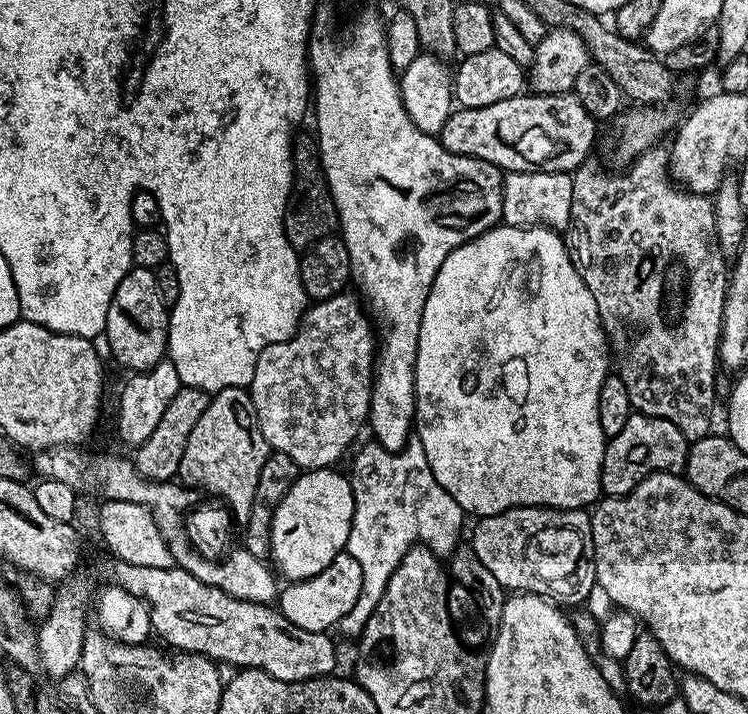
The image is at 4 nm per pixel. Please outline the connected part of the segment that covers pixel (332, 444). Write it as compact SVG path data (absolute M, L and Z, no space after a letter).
M348 295L315 301L305 311L300 327L289 340L271 344L266 346L266 350L256 353L254 374L250 378L252 411L269 449L290 454L302 470L332 468L335 460L355 442L360 427L363 424L365 427L370 420L368 411L372 405L372 377L378 340L375 335L372 337L374 324L365 305L355 295Z

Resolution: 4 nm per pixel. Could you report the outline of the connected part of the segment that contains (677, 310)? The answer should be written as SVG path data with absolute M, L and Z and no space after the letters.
M660 147L649 148L647 152L631 161L625 167L628 168L625 172L620 172L617 176L603 172L595 164L595 159L592 158L585 160L581 167L571 173L572 185L574 186L572 205L570 206L572 223L566 229L566 240L570 245L574 266L582 278L582 282L586 282L586 290L590 290L590 294L594 294L594 302L598 302L598 314L600 321L604 324L609 341L613 345L627 342L628 332L624 329L624 324L628 328L641 328L641 332L636 336L636 341L629 346L628 353L625 354L624 361L618 368L618 375L622 378L622 382L626 382L626 394L630 394L633 409L641 412L643 416L666 418L666 422L674 422L674 426L678 426L678 430L682 430L682 434L691 442L709 435L711 429L708 427L712 424L712 407L716 404L716 368L718 369L720 331L724 321L724 299L728 293L730 268L716 237L716 209L713 201L709 197L685 190L672 179L669 149Z

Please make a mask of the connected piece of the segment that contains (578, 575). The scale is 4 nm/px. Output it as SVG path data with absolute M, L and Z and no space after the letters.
M511 508L493 516L481 516L475 523L470 547L504 589L517 593L534 592L564 605L582 603L591 594L592 588L594 592L597 587L592 518L587 511L579 508L565 512L551 508Z

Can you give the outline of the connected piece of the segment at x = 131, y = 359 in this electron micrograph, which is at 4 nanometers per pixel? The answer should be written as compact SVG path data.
M129 267L128 273L118 282L112 295L110 310L106 314L103 339L108 340L112 356L124 368L133 373L150 370L165 359L170 347L168 321L169 309L158 294L156 273L151 268Z

